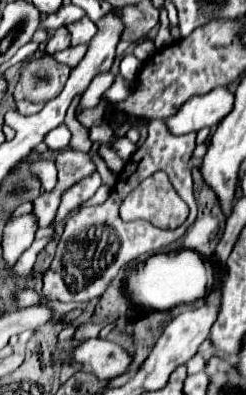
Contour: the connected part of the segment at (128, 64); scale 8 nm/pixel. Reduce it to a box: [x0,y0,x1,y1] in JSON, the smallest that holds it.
[121,54,139,82]

